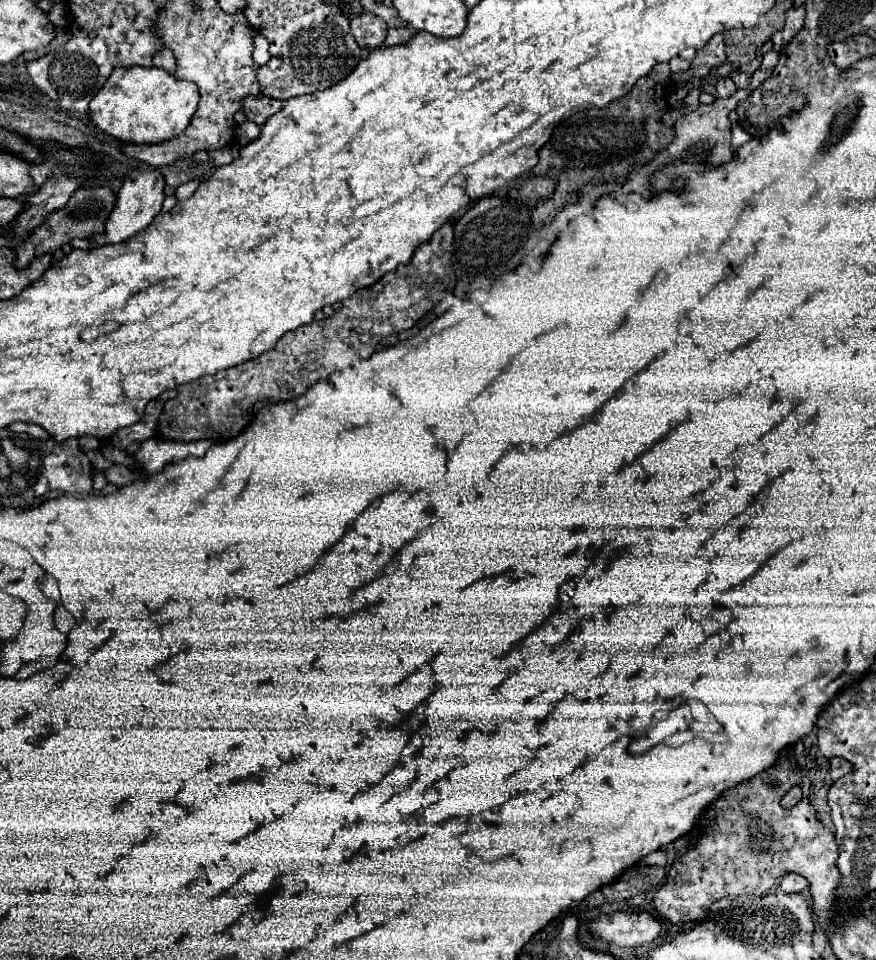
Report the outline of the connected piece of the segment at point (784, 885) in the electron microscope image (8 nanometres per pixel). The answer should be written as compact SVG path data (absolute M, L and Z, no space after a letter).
M796 873L784 875L782 883L780 883L780 889L784 893L802 893L802 891L806 891L806 887L808 887L808 881L802 875L796 875Z

